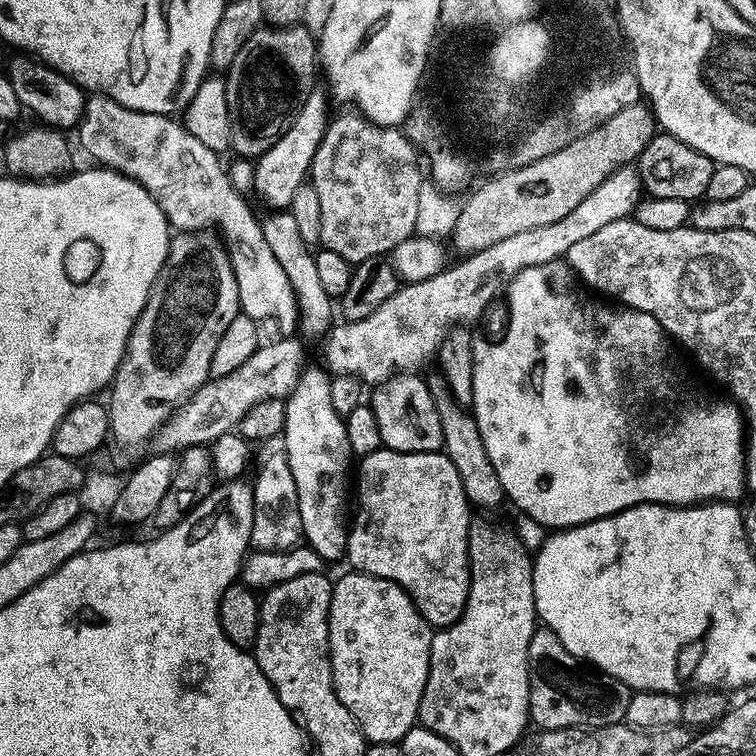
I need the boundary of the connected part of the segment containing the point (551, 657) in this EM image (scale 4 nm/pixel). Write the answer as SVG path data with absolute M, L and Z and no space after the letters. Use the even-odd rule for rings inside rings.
M546 626L537 627L534 638L530 638L530 650L528 651L528 677L530 678L530 706L528 714L533 725L537 729L551 730L553 728L601 728L611 724L621 723L626 714L626 706L630 706L630 698L633 689L623 684L618 678L593 668L584 663L562 642L558 642L558 634L551 632Z

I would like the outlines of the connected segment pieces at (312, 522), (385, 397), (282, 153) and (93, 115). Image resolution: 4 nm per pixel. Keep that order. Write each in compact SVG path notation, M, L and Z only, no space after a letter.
M305 367L300 374L296 389L286 398L286 422L282 433L282 448L289 459L290 473L298 492L298 510L301 512L304 540L307 547L313 548L326 562L345 559L348 551L348 530L350 527L350 508L348 512L348 492L350 496L350 477L354 472L354 455L350 438L347 437L345 417L335 410L331 398L332 380L323 367Z
M416 374L391 376L371 389L370 405L374 417L377 418L383 447L393 448L399 452L439 452L443 449L442 422L438 422L438 410L434 406L434 398L430 394L428 385L423 379L419 380L420 378Z
M315 90L309 91L300 103L298 114L294 122L290 122L290 130L270 146L261 156L255 157L254 167L256 170L255 195L260 195L260 200L272 210L291 209L294 202L294 194L298 191L298 186L302 186L309 179L314 162L314 154L322 142L322 138L328 129L330 111L328 104L330 100L327 95L324 96Z
M99 94L89 95L87 99L85 99L84 112L80 116L80 122L78 125L78 133L79 132L80 132L80 144L82 147L85 148L86 151L89 152L90 155L93 156L94 159L96 159L93 161L95 161L97 165L100 165L106 168L112 168L115 172L121 172L123 176L131 176L133 180L137 180L137 182L140 183L140 185L142 185L143 188L146 189L146 191L148 191L150 195L152 195L152 197L154 198L154 202L158 202L158 206L162 210L162 214L168 220L169 225L171 225L171 227L175 229L176 232L199 232L201 230L212 230L212 229L218 230L219 235L222 237L223 243L227 247L228 255L232 257L232 269L234 270L234 278L238 282L238 298L240 299L241 313L244 313L245 315L250 317L252 320L255 320L257 322L264 322L264 320L273 320L273 322L276 323L277 326L280 327L282 331L284 331L284 332L281 332L284 334L292 334L297 331L298 325L300 323L300 307L296 304L296 295L294 294L294 290L290 286L290 278L286 278L286 270L282 270L281 264L278 263L278 258L274 258L274 254L270 250L270 246L267 244L266 238L262 238L262 230L260 229L260 220L258 219L258 216L255 216L255 214L252 213L251 206L248 205L246 201L244 201L244 200L247 200L245 198L245 195L243 193L240 193L239 190L236 189L235 186L233 186L232 179L228 177L225 165L223 166L220 165L221 157L218 155L217 152L215 152L214 150L210 150L210 146L202 146L202 142L198 142L198 138L194 138L194 134L190 134L188 132L188 129L184 127L183 123L181 123L179 119L173 118L172 116L163 116L162 114L154 114L153 112L143 112L142 110L130 110L126 106L122 106L118 102L114 102L112 99L109 98L109 96L102 96Z

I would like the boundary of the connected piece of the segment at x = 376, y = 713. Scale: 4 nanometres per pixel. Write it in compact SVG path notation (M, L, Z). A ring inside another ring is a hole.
M348 570L340 581L337 579L333 583L328 615L328 657L332 660L334 690L342 706L346 706L358 722L365 741L396 744L417 723L430 666L433 631L432 625L416 609L408 591L393 580Z

